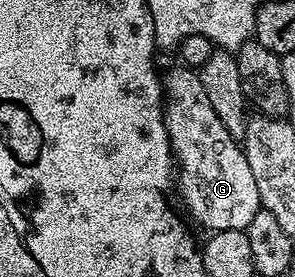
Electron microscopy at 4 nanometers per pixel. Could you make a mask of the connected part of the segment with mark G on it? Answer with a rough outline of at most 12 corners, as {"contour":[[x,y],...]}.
{"contour":[[198,72],[163,75],[188,218],[244,231],[262,210],[242,144]]}

